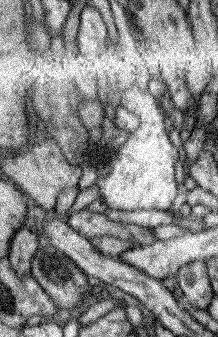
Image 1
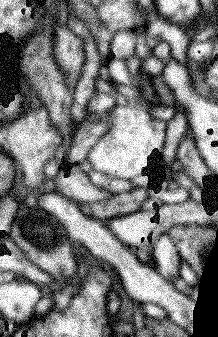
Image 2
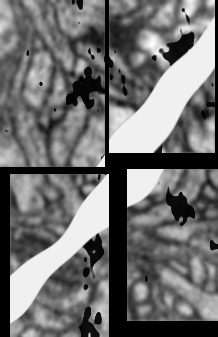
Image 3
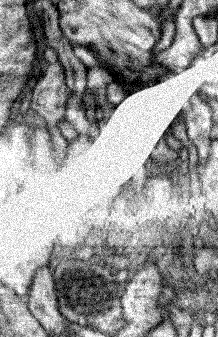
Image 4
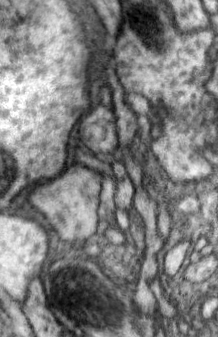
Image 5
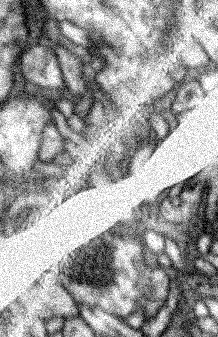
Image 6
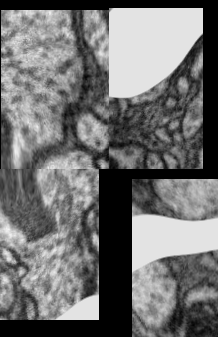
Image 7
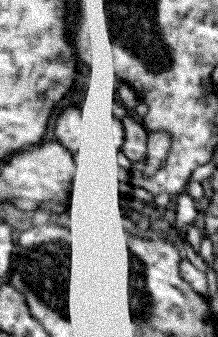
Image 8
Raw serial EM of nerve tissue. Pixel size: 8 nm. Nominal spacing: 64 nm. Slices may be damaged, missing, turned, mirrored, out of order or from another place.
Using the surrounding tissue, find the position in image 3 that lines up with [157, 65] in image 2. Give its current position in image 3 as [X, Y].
[122, 48]

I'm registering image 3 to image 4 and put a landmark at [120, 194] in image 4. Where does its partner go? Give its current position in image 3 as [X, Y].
[79, 135]

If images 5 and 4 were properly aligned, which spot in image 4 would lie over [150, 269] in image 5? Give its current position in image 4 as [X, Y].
[150, 252]

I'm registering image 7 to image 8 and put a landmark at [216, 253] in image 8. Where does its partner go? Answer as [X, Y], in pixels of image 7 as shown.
[188, 147]

